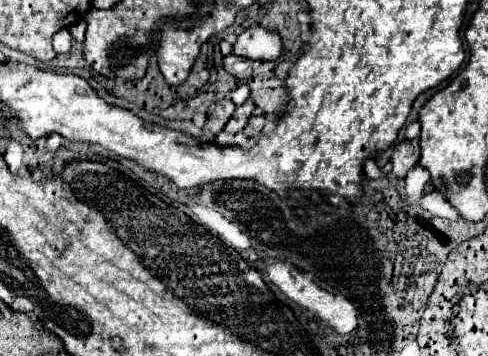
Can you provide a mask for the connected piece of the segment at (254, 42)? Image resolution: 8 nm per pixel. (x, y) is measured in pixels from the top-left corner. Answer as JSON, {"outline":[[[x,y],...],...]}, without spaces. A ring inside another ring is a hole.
{"outline":[[[253,25],[245,29],[241,35],[237,35],[237,41],[233,45],[233,53],[247,59],[259,59],[259,61],[275,61],[281,55],[281,39],[275,33],[269,33],[267,29]]]}

